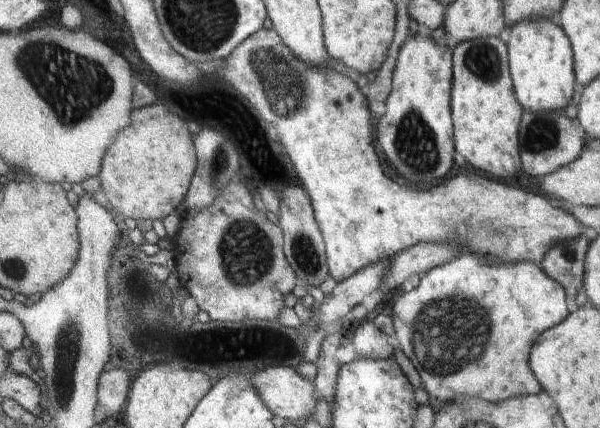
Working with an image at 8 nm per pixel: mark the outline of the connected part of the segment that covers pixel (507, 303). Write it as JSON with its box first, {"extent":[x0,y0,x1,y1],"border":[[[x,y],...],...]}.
{"extent":[392,253,572,405],"border":[[[471,253],[460,254],[419,277],[417,287],[394,301],[392,318],[399,347],[417,369],[423,388],[431,397],[443,400],[445,405],[467,396],[499,403],[519,395],[537,395],[542,390],[531,371],[529,356],[537,335],[563,323],[572,310],[559,283],[530,261],[491,265],[481,263],[479,255]]]}

